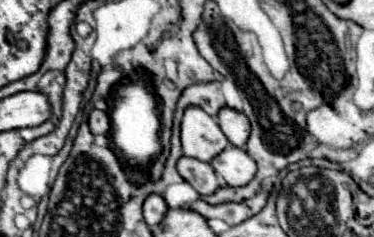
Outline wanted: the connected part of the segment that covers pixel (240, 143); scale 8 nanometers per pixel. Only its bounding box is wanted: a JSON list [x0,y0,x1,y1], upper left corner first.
[218,107,250,147]

